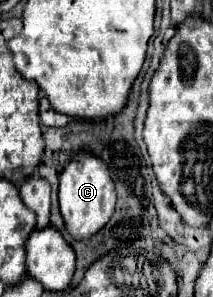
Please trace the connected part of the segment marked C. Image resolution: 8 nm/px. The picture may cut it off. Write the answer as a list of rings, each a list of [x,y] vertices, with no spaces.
[[[74,154],[70,164],[60,174],[58,198],[60,198],[60,212],[70,236],[74,240],[92,238],[98,230],[102,230],[108,224],[116,206],[116,190],[108,166],[96,156]]]

